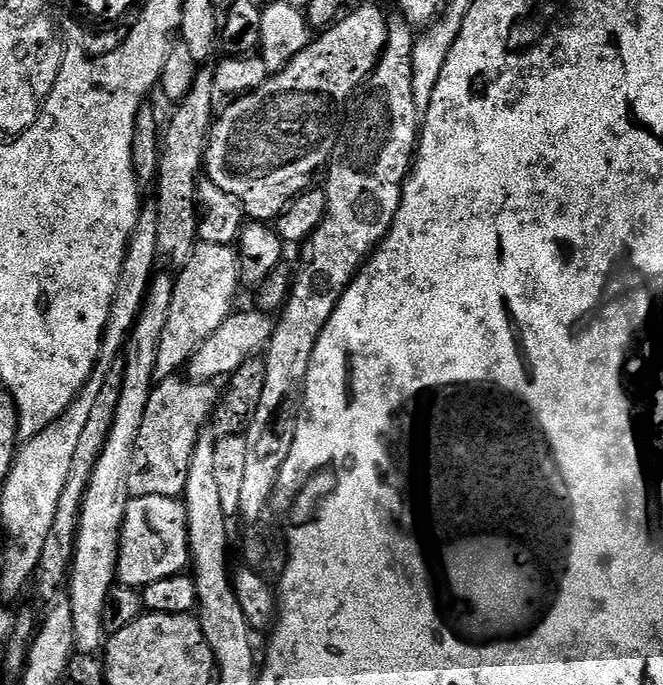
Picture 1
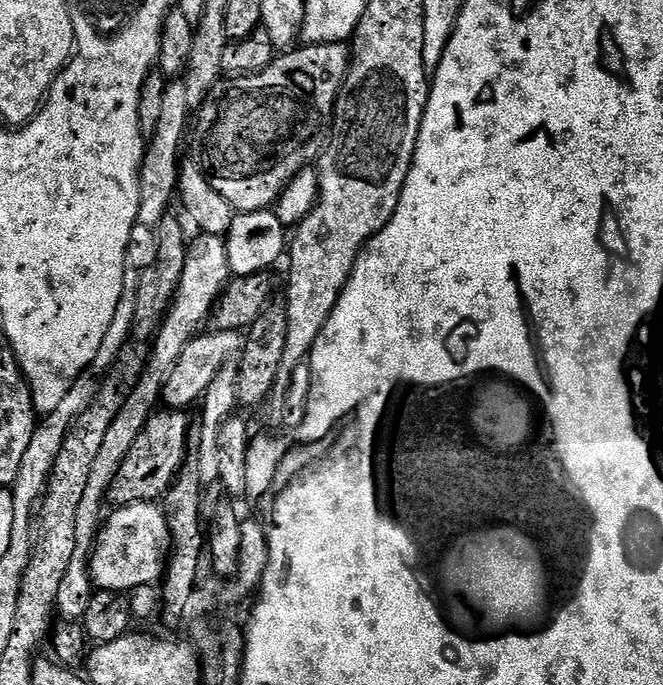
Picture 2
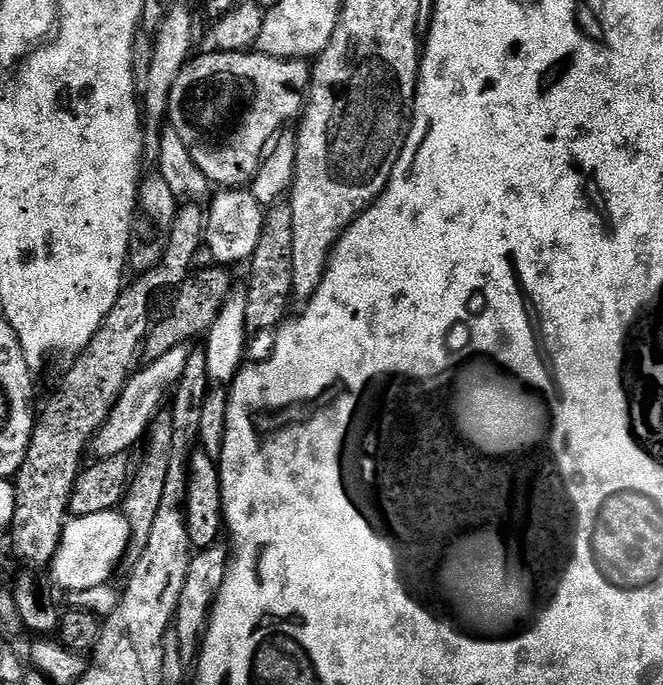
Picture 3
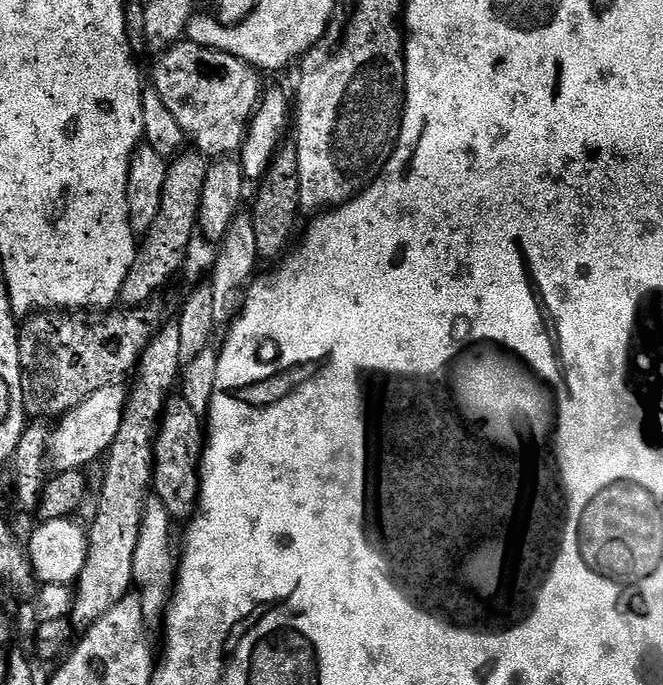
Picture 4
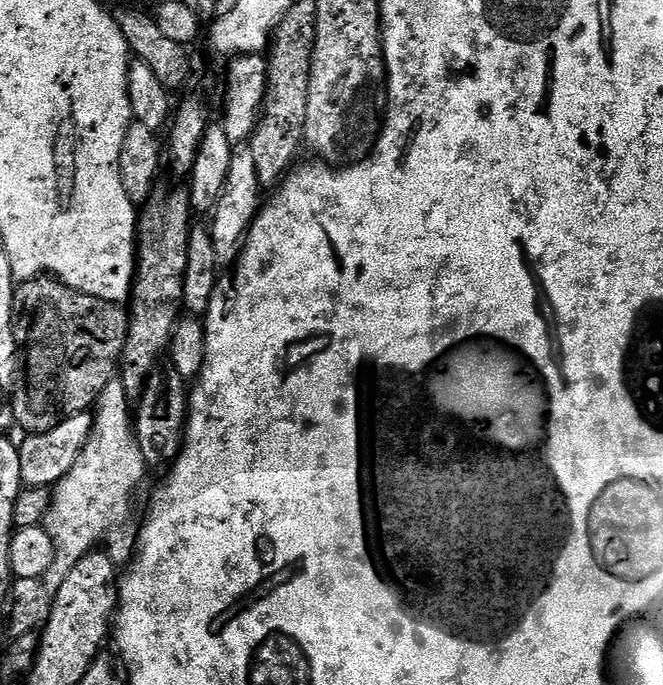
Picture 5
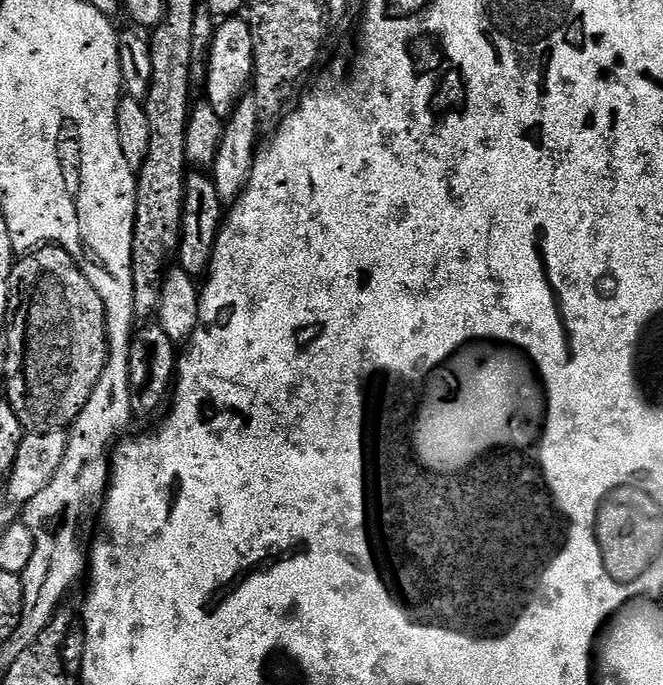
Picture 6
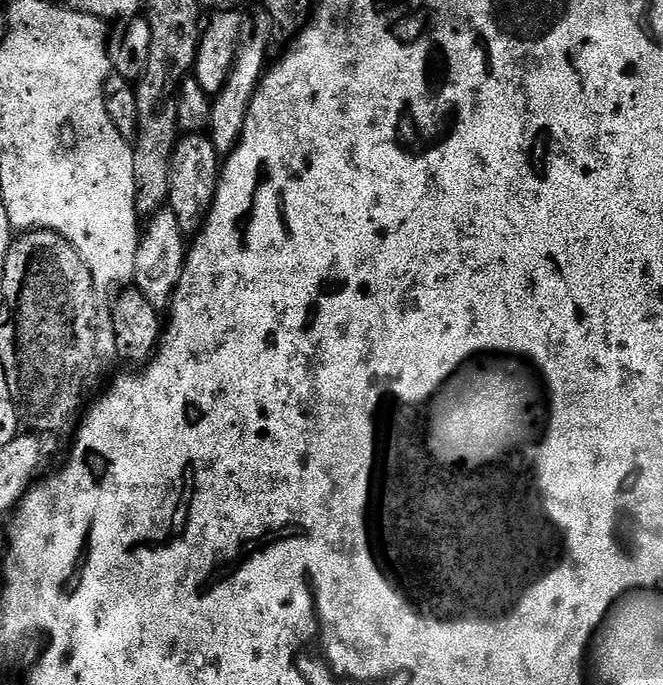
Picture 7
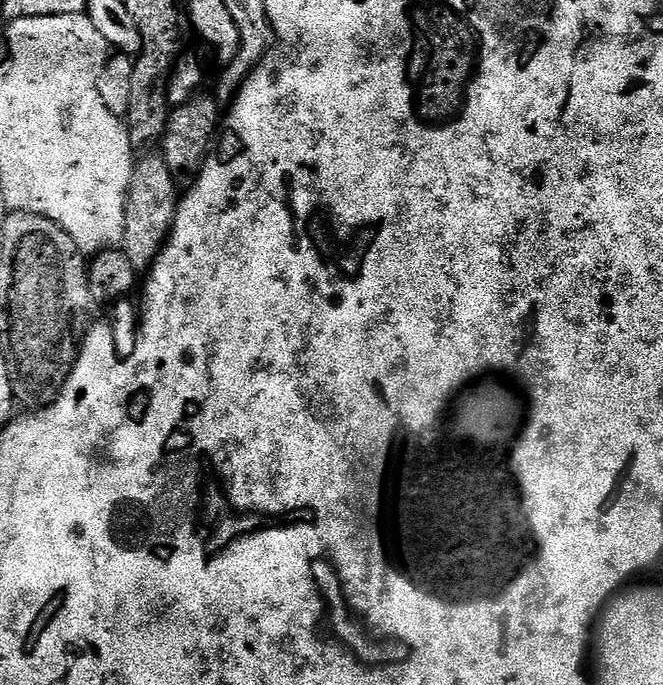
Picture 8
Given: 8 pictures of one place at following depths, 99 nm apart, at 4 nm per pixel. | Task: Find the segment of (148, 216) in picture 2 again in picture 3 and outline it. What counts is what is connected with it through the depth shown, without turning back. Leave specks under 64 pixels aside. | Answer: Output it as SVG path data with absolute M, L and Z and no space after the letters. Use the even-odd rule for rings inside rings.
M179 2L173 3L168 10L165 21L155 33L152 65L148 75L148 85L142 93L142 127L144 129L144 157L147 161L157 161L159 156L161 132L164 128L169 106L170 90L174 79L180 76L187 64L194 38L194 24L191 12Z

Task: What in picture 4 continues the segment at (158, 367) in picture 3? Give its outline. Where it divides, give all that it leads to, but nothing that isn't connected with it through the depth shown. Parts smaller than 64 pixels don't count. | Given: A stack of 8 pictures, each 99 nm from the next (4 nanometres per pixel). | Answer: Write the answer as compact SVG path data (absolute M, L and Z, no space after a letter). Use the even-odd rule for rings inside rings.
M123 383L105 386L102 390L97 390L95 394L90 394L86 402L82 402L72 412L67 412L59 421L60 426L51 433L48 442L48 460L51 467L56 472L75 472L87 469L87 464L92 464L96 459L103 457L108 449L112 447L114 438L118 434L118 428L122 426L122 414L124 405L128 402L129 389Z

